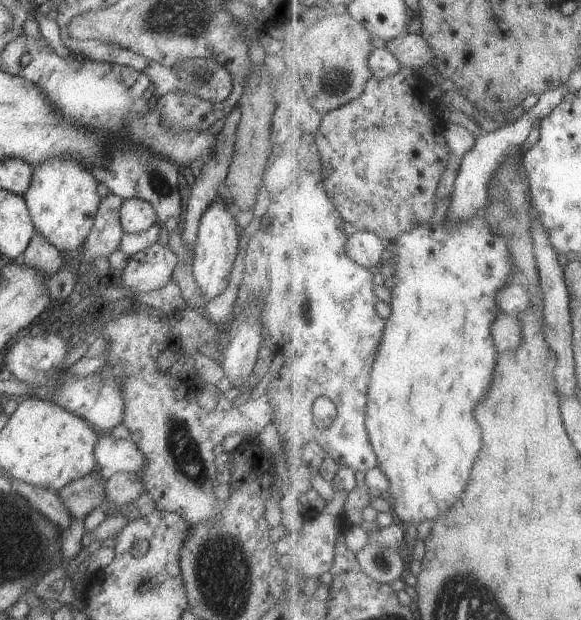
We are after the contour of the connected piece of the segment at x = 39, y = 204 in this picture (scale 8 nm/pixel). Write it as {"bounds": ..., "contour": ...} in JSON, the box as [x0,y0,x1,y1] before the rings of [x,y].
{"bounds":[22,157,100,251],"contour":[[[48,157],[32,167],[32,176],[22,195],[34,228],[59,251],[71,251],[86,240],[94,222],[100,197],[96,179],[75,160]]]}

